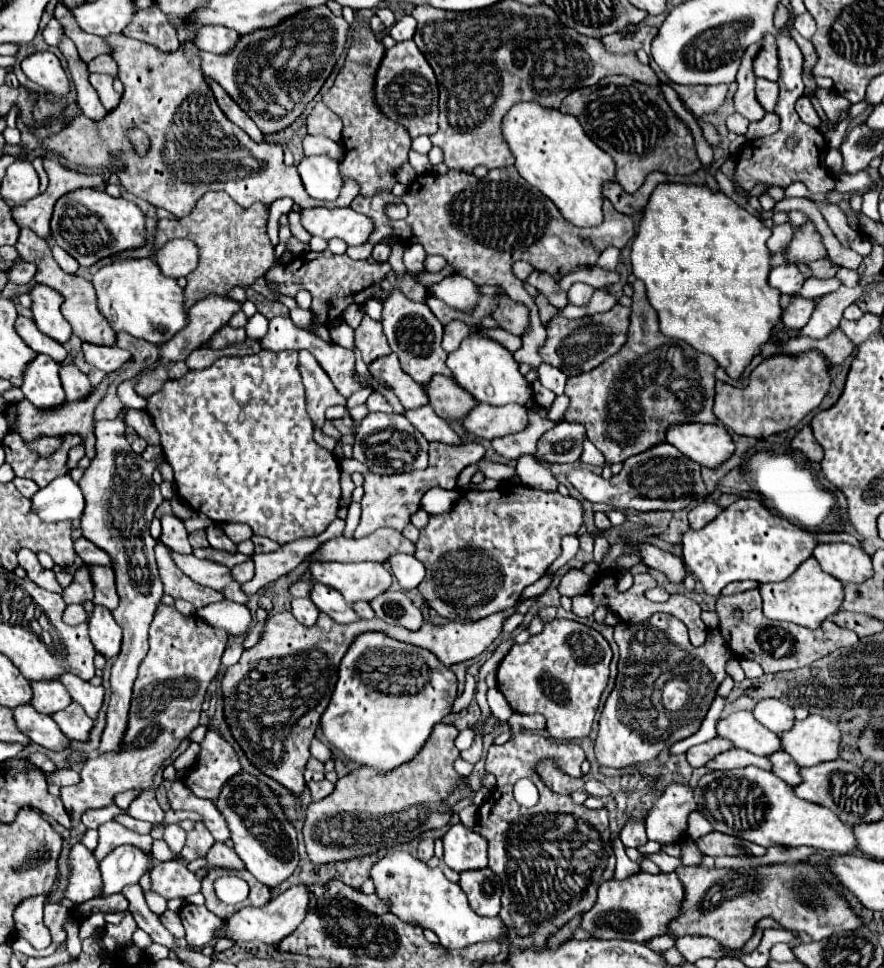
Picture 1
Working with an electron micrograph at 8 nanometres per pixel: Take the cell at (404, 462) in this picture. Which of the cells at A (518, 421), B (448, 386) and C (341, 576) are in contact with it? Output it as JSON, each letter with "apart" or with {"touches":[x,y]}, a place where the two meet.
{"A":"apart","B":"apart","C":"apart"}

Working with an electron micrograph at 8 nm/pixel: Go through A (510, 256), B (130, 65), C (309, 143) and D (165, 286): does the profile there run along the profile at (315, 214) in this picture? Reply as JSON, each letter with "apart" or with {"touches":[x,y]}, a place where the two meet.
{"A":{"touches":[365,215]},"B":{"touches":[325,206]},"C":"apart","D":"apart"}

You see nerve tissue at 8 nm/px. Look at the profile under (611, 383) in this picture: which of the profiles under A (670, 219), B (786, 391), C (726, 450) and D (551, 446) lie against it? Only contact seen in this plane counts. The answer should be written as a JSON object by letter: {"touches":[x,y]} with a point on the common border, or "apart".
{"A":{"touches":[672,337]},"B":{"touches":[713,402]},"C":{"touches":[688,423]},"D":{"touches":[578,422]}}

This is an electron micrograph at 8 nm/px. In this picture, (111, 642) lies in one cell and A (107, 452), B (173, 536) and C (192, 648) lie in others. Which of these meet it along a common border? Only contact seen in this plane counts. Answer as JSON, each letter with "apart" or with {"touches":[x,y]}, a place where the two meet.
{"A":{"touches":[122,632]},"B":"apart","C":"apart"}

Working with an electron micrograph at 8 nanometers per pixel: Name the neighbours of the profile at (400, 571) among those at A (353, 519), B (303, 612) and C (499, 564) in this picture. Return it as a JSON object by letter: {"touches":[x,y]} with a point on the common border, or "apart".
{"A":"apart","B":"apart","C":{"touches":[423,567]}}

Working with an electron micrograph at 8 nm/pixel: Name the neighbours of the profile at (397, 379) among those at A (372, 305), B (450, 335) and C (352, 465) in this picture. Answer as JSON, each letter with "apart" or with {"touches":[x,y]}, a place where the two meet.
{"A":"apart","B":"apart","C":"apart"}

